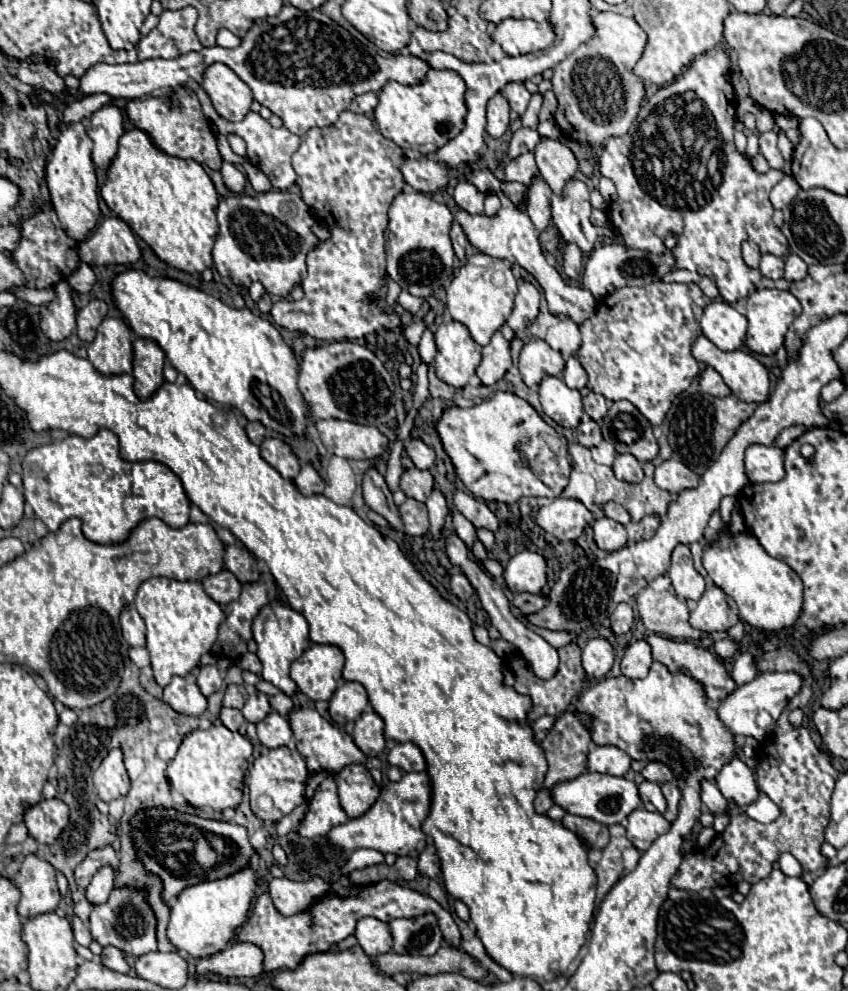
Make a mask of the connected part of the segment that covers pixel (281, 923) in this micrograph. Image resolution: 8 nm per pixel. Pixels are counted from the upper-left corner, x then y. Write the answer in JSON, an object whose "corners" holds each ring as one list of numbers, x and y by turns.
{"corners":[[381,880,373,886,365,886,357,898,353,898,353,896,339,898,339,896,329,894,329,896,321,898,317,904,313,904,311,912,301,912,291,918,285,918,275,910,269,894,261,894,253,906,249,920,239,928,237,936,241,942,253,942,263,948,263,952,265,952,263,966,265,966,265,974,269,974,279,968,289,968,289,970,297,968,297,964,307,954,327,952,331,946,335,946,343,938,351,936,355,932,357,920,361,920,363,916,377,916,377,920,381,920,381,922,391,922,395,918,417,918,417,916,423,916,425,912,433,912,433,916,437,916,437,924,441,928,443,938,451,946,461,948,461,932,459,932,453,916,447,910,443,910,433,898,429,898,417,890,389,882,389,880]]}

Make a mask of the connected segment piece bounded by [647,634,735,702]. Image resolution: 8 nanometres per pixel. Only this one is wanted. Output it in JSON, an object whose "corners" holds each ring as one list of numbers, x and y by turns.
{"corners":[[649,634,647,642,653,646,653,658,657,662,667,666,669,672,683,672,687,676,693,676,693,680,697,680,703,686,705,696,711,702,717,702,735,690,735,682,731,680,725,664,711,650,703,650,697,644,689,644,689,642,675,642,675,640,657,636,657,634]]}

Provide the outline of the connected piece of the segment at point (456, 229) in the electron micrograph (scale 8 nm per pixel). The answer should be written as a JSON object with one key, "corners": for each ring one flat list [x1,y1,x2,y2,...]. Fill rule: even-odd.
{"corners":[[453,222,453,226,451,226,451,244,453,244,453,250,455,250,455,256,463,262,465,260,465,248,467,248,467,238,465,238,465,234,463,234,463,230,461,230,461,226,459,224,455,224]]}

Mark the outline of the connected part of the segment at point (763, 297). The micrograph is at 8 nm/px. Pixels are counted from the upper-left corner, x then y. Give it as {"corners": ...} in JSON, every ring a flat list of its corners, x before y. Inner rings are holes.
{"corners":[[761,288,755,290,749,296,747,302,747,320,749,320,749,330,747,330,747,346,757,352,757,354,765,354,771,356,777,352,777,348,783,344,785,340,785,332,791,326,791,322,799,316,801,312,801,304,799,300,787,292,787,290,777,290,777,288]]}

